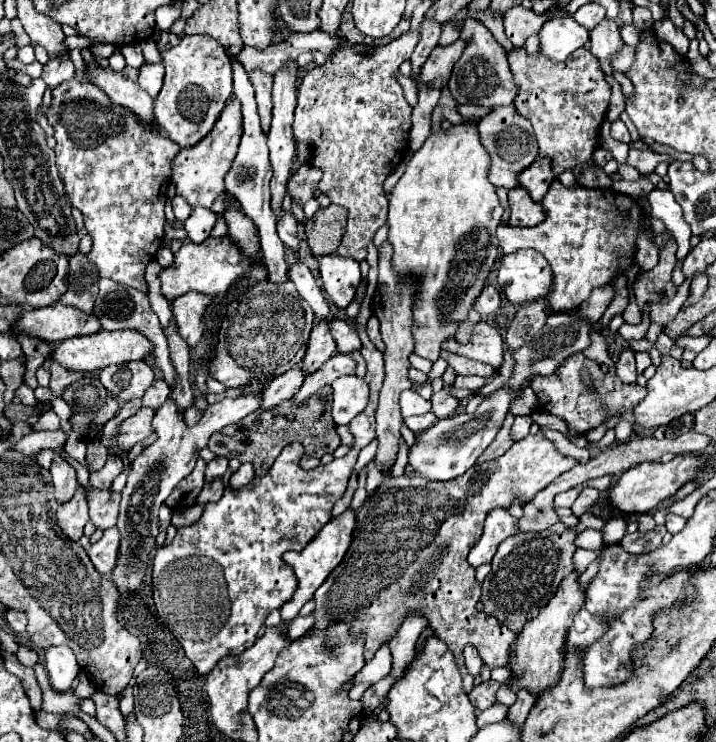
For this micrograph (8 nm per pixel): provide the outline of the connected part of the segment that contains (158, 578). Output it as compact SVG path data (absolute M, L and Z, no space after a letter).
M372 242L368 245L365 260L370 266L368 286L355 320L362 343L362 357L368 363L368 371L364 379L370 385L370 401L362 411L362 415L358 415L350 423L350 429L354 433L352 451L346 457L334 459L328 465L320 465L316 469L304 471L300 467L300 459L304 455L302 443L298 441L288 443L264 477L254 477L248 485L240 489L226 485L222 499L218 503L208 503L198 523L190 527L180 527L169 546L157 549L154 557L154 573L152 573L152 581L154 581L152 605L144 607L146 603L142 599L142 591L138 591L132 597L126 597L120 603L122 605L120 621L132 635L136 635L142 641L142 649L144 653L148 653L148 665L162 665L164 669L168 669L172 665L190 663L196 667L200 675L206 675L208 671L214 669L214 665L222 657L238 655L248 647L252 647L260 627L264 625L266 615L274 609L280 609L282 603L290 601L290 597L294 595L296 575L294 569L282 559L282 555L286 551L302 551L318 535L318 531L332 519L332 507L346 491L348 477L352 473L359 452L374 439L374 429L376 429L374 411L377 409L378 393L384 381L384 359L382 353L368 341L366 334L367 321L373 315L372 303L378 284L378 250Z

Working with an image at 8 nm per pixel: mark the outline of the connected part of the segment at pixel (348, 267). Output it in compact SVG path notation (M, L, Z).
M336 253L324 255L320 257L320 279L330 299L344 309L354 299L360 285L360 265L352 257L340 257Z

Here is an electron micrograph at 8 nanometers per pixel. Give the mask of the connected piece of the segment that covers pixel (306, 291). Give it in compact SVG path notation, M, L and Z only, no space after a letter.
M292 263L290 269L288 269L288 275L290 275L290 279L294 281L298 293L310 303L310 307L312 307L314 313L316 313L316 317L318 317L320 321L324 321L324 319L328 317L330 307L328 307L328 303L326 303L326 299L324 299L324 293L322 293L320 287L316 285L316 279L312 277L310 269L308 269L304 263Z

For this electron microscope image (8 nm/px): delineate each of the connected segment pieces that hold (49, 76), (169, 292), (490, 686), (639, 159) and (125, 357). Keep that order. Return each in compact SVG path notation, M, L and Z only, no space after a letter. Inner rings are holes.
M68 55L64 57L52 57L46 65L44 65L44 73L42 79L46 81L48 87L56 87L58 83L62 83L64 79L72 79L74 77L74 63Z
M210 237L204 243L184 243L180 251L174 255L174 265L168 269L162 269L160 281L162 281L162 295L166 299L176 299L188 291L198 291L210 297L222 297L228 293L232 285L236 285L252 267L252 259L242 255L242 249L234 245L234 241L224 237Z
M486 681L482 683L480 687L472 689L468 695L470 695L470 703L476 707L476 711L484 711L488 707L492 707L496 703L496 691L498 691L500 683L498 681Z
M630 149L628 153L628 165L632 165L634 169L638 169L642 175L644 173L652 173L656 169L656 165L662 162L669 162L669 155L652 153L650 149Z
M124 329L124 331L98 331L94 335L82 335L82 337L74 337L68 341L62 341L52 357L62 365L62 367L70 367L74 371L100 371L108 365L118 365L118 363L126 363L132 359L144 359L152 353L154 345L140 335L138 331L132 329Z

